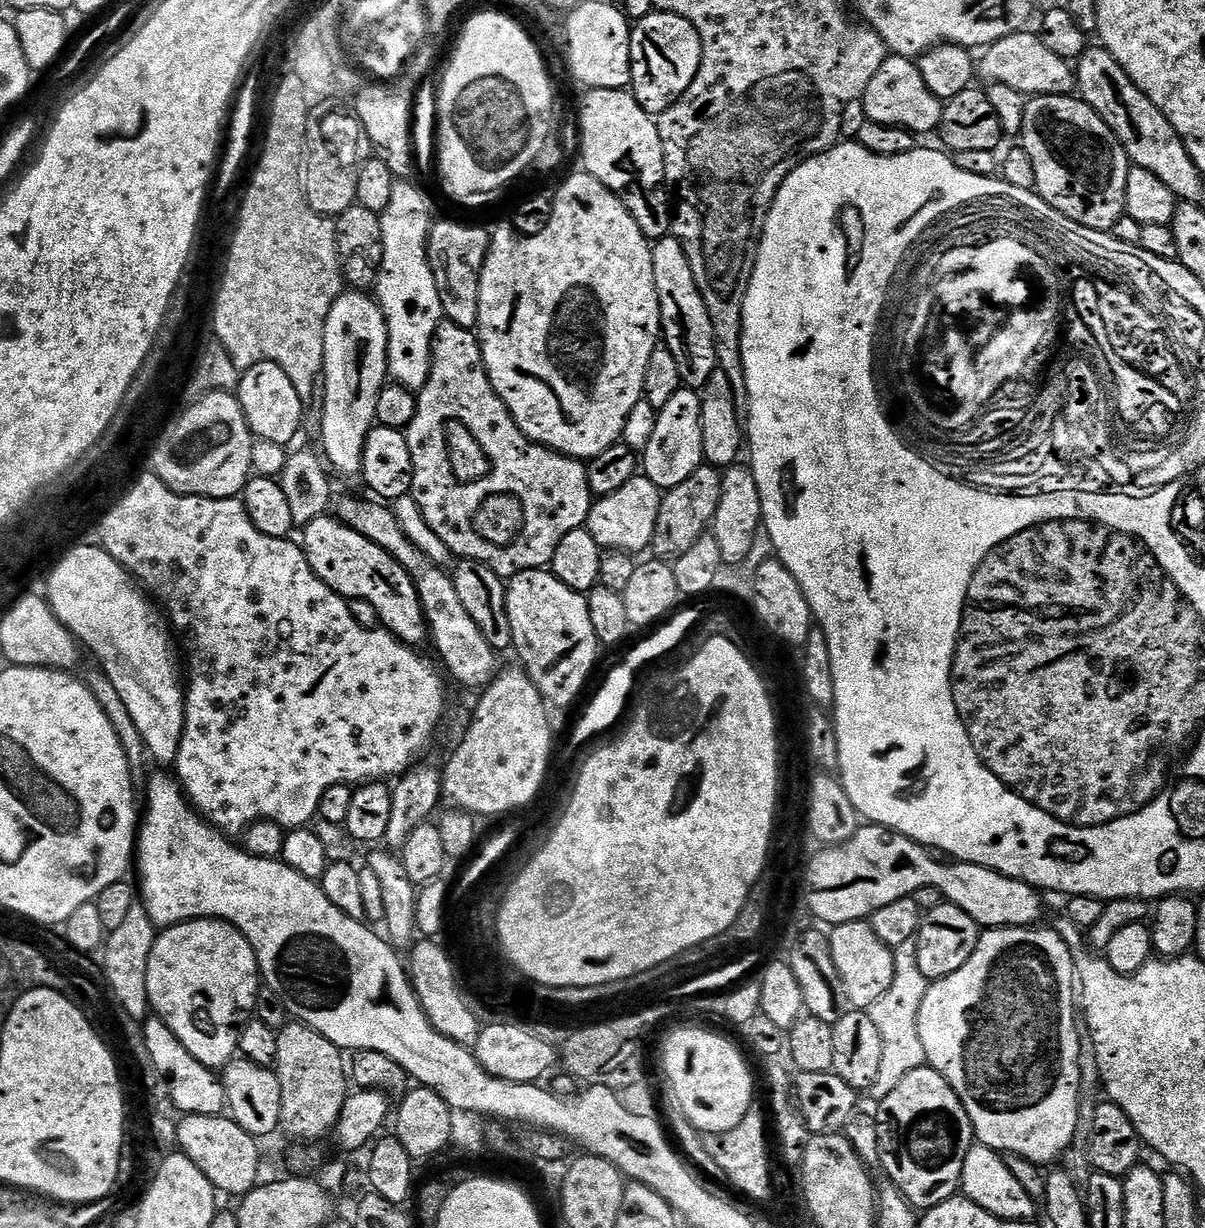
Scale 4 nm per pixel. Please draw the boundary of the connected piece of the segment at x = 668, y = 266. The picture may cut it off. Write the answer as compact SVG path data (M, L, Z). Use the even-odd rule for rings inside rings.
M669 234L652 244L654 262L654 282L660 303L660 327L662 343L670 346L670 354L678 361L680 383L685 388L702 390L710 374L718 371L716 347L714 346L714 326L710 326L710 314L702 294L694 282L694 270L686 258L686 250Z

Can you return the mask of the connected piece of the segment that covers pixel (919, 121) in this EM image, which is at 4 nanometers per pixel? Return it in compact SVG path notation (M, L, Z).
M889 55L882 66L878 66L878 74L870 78L870 86L866 86L862 99L864 112L871 123L904 128L913 134L935 133L942 122L945 106L945 101L930 94L930 86L926 86L926 78L922 78L919 63L906 56Z

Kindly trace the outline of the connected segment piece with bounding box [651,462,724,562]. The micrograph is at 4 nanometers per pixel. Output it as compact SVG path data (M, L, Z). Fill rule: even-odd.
M705 462L698 466L698 470L694 470L694 474L690 474L690 478L686 478L686 482L678 482L678 486L667 489L661 495L658 526L654 526L651 547L659 559L668 562L686 554L686 550L690 550L690 546L694 546L694 542L711 529L712 519L718 510L723 477L721 469Z

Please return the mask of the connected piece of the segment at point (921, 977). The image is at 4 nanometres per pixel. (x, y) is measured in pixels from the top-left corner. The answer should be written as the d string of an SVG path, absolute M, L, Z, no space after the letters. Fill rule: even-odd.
M912 936L894 949L894 982L890 982L890 990L886 990L886 994L882 994L882 998L878 998L878 1002L867 1009L869 1018L874 1021L874 1026L878 1026L878 1034L882 1037L882 1066L878 1066L878 1078L874 1078L870 1089L873 1101L884 1100L886 1094L892 1093L894 1086L898 1086L898 1082L902 1082L902 1078L910 1074L910 1070L918 1070L928 1063L926 1050L922 1047L922 1037L918 1035L918 1010L922 1010L922 998L926 998L929 983L926 974L918 970L918 946L916 937Z

